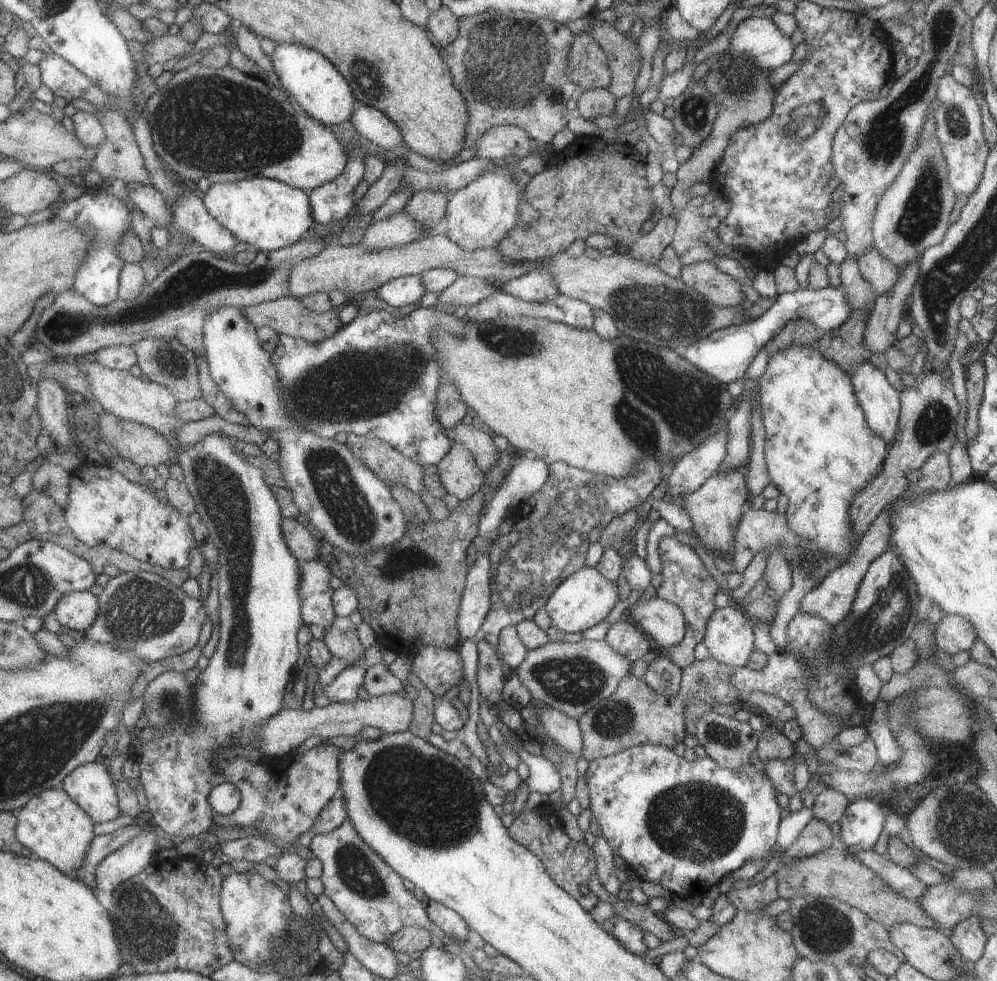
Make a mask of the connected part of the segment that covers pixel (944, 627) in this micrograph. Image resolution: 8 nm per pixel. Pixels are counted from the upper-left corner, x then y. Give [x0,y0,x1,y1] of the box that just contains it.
[934,615,976,657]

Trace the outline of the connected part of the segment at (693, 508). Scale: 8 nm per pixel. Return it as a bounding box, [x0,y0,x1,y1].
[682,469,749,555]

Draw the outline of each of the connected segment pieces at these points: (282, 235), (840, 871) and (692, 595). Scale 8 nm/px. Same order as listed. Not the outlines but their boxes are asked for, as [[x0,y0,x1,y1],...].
[[201,177,315,251],[774,844,938,930],[656,537,719,670]]

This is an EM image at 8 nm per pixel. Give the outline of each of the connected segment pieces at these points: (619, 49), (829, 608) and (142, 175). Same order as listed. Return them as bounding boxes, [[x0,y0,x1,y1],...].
[[590,19,639,100],[799,505,890,625],[88,109,151,185]]

